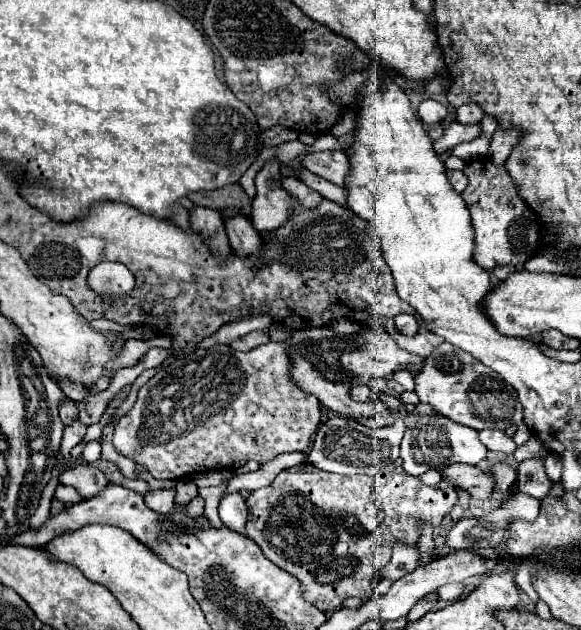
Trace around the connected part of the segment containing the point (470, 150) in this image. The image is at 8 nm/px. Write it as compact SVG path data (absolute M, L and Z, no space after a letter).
M481 126L481 136L471 140L471 142L463 142L463 144L457 144L453 148L453 156L457 158L463 158L463 160L473 160L473 158L481 158L487 154L487 148L489 148L489 142L491 142L491 136L489 134L489 128L487 126Z

